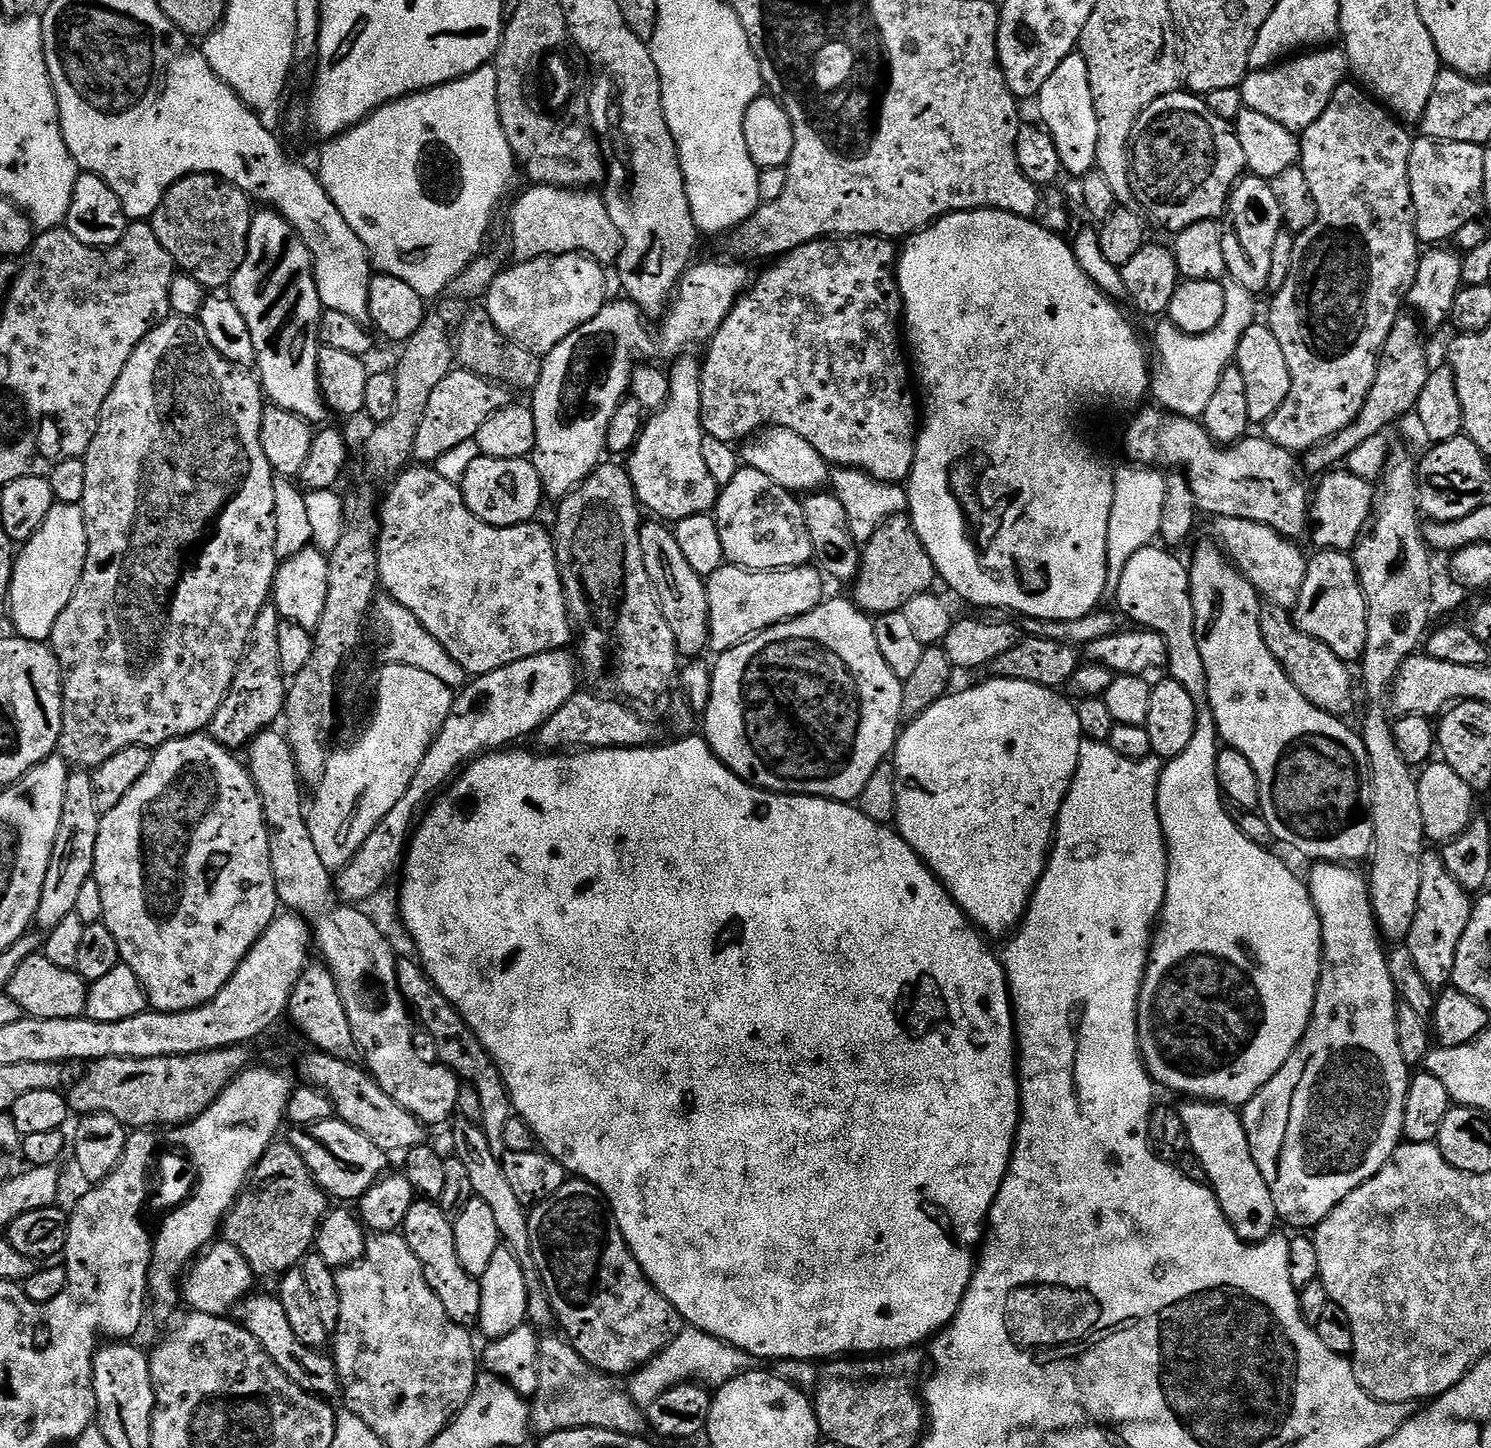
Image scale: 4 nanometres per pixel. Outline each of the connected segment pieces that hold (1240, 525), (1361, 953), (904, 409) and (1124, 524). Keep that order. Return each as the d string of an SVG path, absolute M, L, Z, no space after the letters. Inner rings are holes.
M1242 518L1213 519L1212 532L1215 543L1219 545L1225 556L1236 565L1256 591L1269 604L1277 604L1286 609L1293 609L1298 602L1298 594L1304 585L1308 560L1300 553L1300 544L1280 536L1270 526L1262 526L1258 522L1246 522Z
M1316 862L1311 865L1312 873L1306 876L1308 893L1314 902L1314 910L1320 919L1320 946L1322 959L1320 961L1320 981L1316 987L1316 1001L1312 1017L1308 1023L1306 1034L1300 1040L1300 1045L1286 1058L1282 1070L1258 1090L1258 1094L1243 1105L1242 1115L1244 1117L1244 1129L1246 1138L1250 1142L1250 1154L1262 1170L1262 1178L1270 1186L1270 1194L1274 1198L1276 1215L1281 1221L1284 1220L1292 1230L1312 1230L1316 1225L1325 1220L1340 1203L1350 1195L1358 1186L1362 1186L1394 1154L1394 1150L1400 1147L1404 1140L1404 1107L1406 1106L1406 1094L1408 1093L1408 1082L1410 1079L1410 1065L1402 1058L1402 1050L1398 1046L1398 1030L1396 1029L1396 1005L1398 997L1396 987L1390 978L1388 969L1388 958L1385 945L1379 928L1376 927L1376 916L1372 913L1372 898L1368 894L1368 881L1365 873L1355 872L1355 867L1347 864L1329 864L1327 862Z
M850 236L847 238L815 240L806 246L798 246L798 250L789 252L788 255L779 257L775 262L769 263L767 267L765 267L769 268L766 269L757 280L755 277L754 283L747 289L746 294L742 295L740 299L737 300L736 305L730 310L726 322L722 322L720 329L712 335L712 339L706 348L708 357L705 355L702 360L702 367L700 370L700 393L702 394L700 425L704 427L704 431L707 435L718 438L727 444L735 445L737 443L736 440L740 440L739 442L747 441L749 438L757 435L757 433L766 428L773 427L794 430L794 434L802 434L802 438L806 438L806 442L810 442L810 446L814 446L814 450L818 450L818 454L822 454L822 458L828 461L829 465L842 468L857 468L866 473L867 476L873 476L874 479L881 480L887 484L900 484L901 482L907 481L909 474L912 472L914 458L916 457L916 438L918 435L918 412L916 416L916 404L918 408L918 396L914 391L913 381L910 379L910 364L906 359L905 345L902 343L902 313L904 311L904 302L900 298L900 287L896 281L898 248L895 248L892 244L895 243L893 243L891 239L882 236Z
M1147 466L1116 468L1114 472L1114 506L1110 506L1110 522L1106 530L1108 582L1115 586L1127 562L1134 554L1149 547L1159 537L1162 505L1166 498L1166 476L1163 471Z

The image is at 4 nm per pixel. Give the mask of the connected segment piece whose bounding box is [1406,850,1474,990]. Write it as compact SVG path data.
M1436 850L1425 851L1422 858L1422 886L1418 890L1418 910L1414 914L1414 926L1410 926L1410 934L1408 935L1406 946L1410 950L1410 954L1414 954L1414 963L1418 965L1418 970L1422 974L1422 978L1426 978L1426 986L1430 986L1433 990L1443 990L1449 987L1452 975L1454 974L1454 958L1458 954L1458 942L1462 942L1462 934L1466 934L1466 926L1472 917L1472 909L1474 907L1473 897L1462 886L1458 886L1458 882L1454 882L1454 874L1450 874L1450 870L1446 870L1444 865L1444 857Z

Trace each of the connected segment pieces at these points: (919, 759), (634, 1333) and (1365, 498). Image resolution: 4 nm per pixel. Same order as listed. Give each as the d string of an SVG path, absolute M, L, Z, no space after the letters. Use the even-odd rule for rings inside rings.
M988 678L985 684L976 684L965 692L955 692L934 702L934 706L930 706L930 710L926 710L919 718L911 721L897 739L894 749L896 766L894 827L903 840L920 855L920 861L940 879L945 890L954 898L956 905L981 933L989 937L1000 936L1003 932L1011 933L1023 921L1024 912L1032 898L1032 891L1042 878L1044 867L1048 865L1048 853L1052 851L1052 842L1056 834L1056 819L1062 802L1070 790L1074 774L1078 770L1078 754L1086 737L1082 730L1082 722L1078 722L1075 703L1067 695L1051 688L1043 688L1021 680Z
M579 1178L565 1179L562 1190L558 1194L550 1194L546 1202L536 1205L528 1214L528 1225L530 1226L530 1250L532 1251L532 1264L540 1273L540 1282L544 1286L544 1292L548 1296L548 1301L552 1304L552 1314L555 1323L560 1323L559 1331L566 1337L568 1343L574 1346L577 1354L584 1359L591 1368L596 1368L600 1372L605 1372L613 1378L631 1377L633 1372L637 1372L644 1367L648 1361L653 1360L661 1350L670 1346L674 1338L678 1338L680 1331L676 1329L676 1320L681 1316L680 1312L662 1295L656 1287L648 1280L648 1275L642 1270L640 1263L634 1258L634 1254L628 1249L628 1244L622 1238L622 1230L612 1217L612 1209L608 1207L608 1201L590 1182Z
M1333 470L1317 484L1320 485L1314 488L1310 500L1310 537L1317 544L1315 547L1320 550L1355 549L1374 516L1373 481L1358 478L1347 470Z

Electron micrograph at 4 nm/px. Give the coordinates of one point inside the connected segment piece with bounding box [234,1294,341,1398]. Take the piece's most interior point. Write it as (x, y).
(263, 1316)

